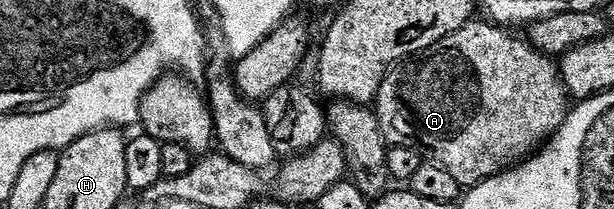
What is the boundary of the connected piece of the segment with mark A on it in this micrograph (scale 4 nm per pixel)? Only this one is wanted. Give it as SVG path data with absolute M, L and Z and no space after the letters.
M472 19L465 26L461 26L461 30L441 38L441 42L437 42L433 47L427 48L423 52L416 52L414 56L409 56L406 60L400 60L381 82L381 90L375 95L373 105L375 117L381 122L381 130L388 142L395 146L416 148L419 155L426 158L430 163L447 168L449 174L453 174L453 178L457 178L459 185L467 190L528 159L532 153L550 141L557 129L566 122L569 111L569 103L567 104L569 93L567 87L563 84L563 80L559 77L558 63L552 57L539 52L522 35L519 35L520 37L514 36L511 33L514 31L508 30L506 27L496 26L486 19L483 19L484 21L479 19Z

